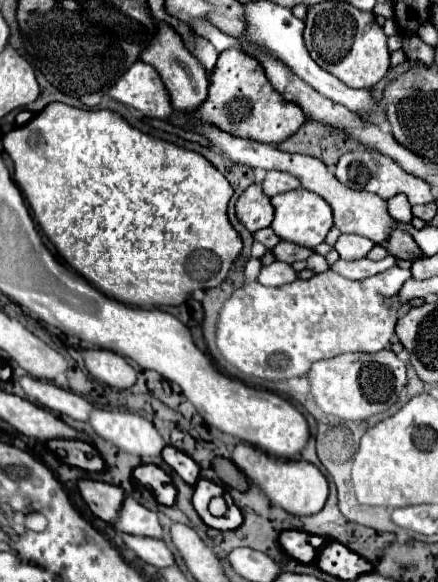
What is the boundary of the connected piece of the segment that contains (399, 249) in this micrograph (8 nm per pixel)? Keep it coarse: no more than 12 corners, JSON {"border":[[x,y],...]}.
{"border":[[393,230],[385,248],[401,260],[417,260],[421,250],[411,234]]}

